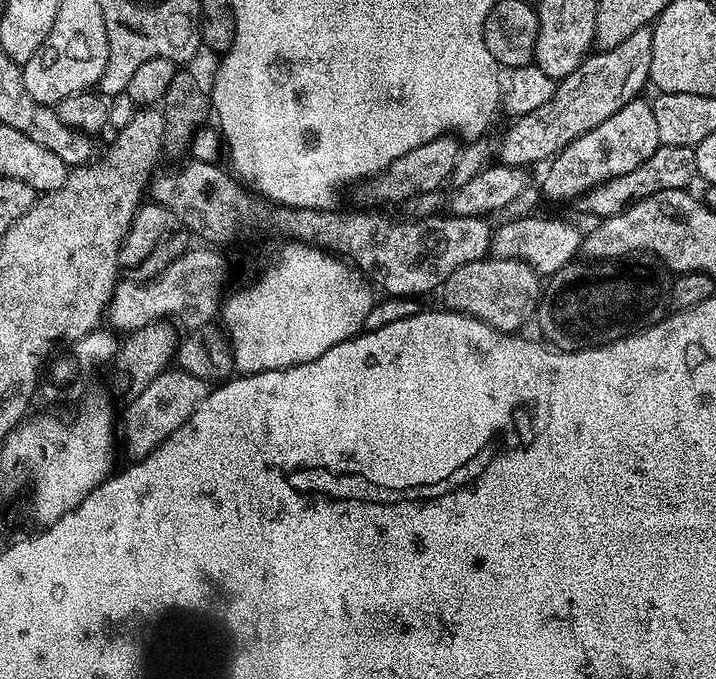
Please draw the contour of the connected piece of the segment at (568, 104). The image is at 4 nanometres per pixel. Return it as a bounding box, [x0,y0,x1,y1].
[498,27,651,168]

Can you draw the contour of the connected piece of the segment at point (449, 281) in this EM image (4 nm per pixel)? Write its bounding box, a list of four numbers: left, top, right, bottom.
[442,258,542,333]

